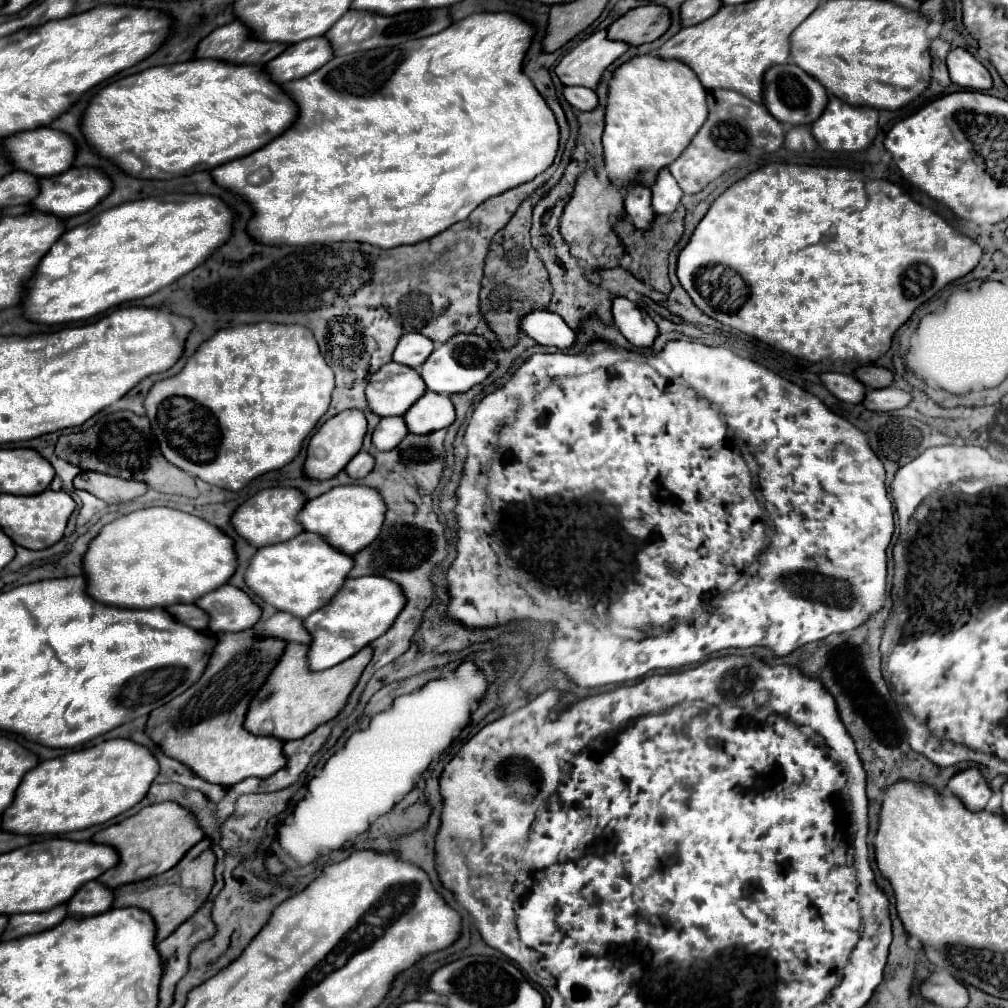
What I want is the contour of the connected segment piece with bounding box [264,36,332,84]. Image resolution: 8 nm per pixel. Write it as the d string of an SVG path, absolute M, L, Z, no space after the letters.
M318 36L288 46L280 56L264 64L264 68L272 72L272 80L280 80L280 84L284 84L308 76L308 72L318 70L330 58L332 58L332 48L328 40L324 36Z

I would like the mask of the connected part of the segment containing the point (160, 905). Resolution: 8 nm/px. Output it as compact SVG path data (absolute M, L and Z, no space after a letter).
M204 838L202 842L192 846L172 870L168 870L160 876L154 876L154 878L148 878L142 882L134 882L134 884L124 884L124 886L112 890L114 892L112 908L134 906L134 908L140 908L146 914L150 914L156 924L156 940L154 942L160 942L174 928L178 928L184 920L188 920L208 898L208 894L214 886L214 864L216 864L216 856L210 850L210 840Z

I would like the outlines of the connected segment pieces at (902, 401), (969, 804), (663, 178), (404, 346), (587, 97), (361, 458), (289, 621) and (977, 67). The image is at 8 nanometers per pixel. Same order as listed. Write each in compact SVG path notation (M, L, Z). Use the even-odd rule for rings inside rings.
M880 388L880 390L868 390L862 400L862 406L872 412L890 412L890 410L908 406L910 400L912 400L912 396L904 390Z
M968 768L968 770L962 770L962 772L954 774L946 788L952 794L956 794L964 802L964 806L972 812L984 810L990 796L992 796L992 790L990 790L988 782L984 780L984 776L978 768Z
M662 168L658 172L658 178L650 190L652 190L652 208L656 214L672 214L680 206L682 190L668 168Z
M404 334L394 350L394 362L410 366L410 368L420 368L424 360L432 354L434 342L428 340L422 334Z
M568 86L568 88L564 88L564 98L574 110L592 110L598 106L596 92L588 90L588 88Z
M358 452L358 454L348 462L348 466L346 466L344 470L346 470L346 474L348 474L350 478L360 480L360 478L364 478L372 468L374 468L374 458L372 458L368 452Z
M276 612L272 618L258 622L254 630L264 632L264 636L280 636L280 640L288 640L288 642L300 642L300 644L310 642L310 634L304 630L302 620L286 612Z
M954 48L946 58L950 78L954 84L970 90L988 90L992 88L990 72L964 48Z

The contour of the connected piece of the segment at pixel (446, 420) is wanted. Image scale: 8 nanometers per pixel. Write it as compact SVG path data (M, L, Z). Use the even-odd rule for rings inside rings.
M426 392L404 414L404 422L408 424L410 434L430 434L440 428L448 428L454 418L456 412L448 396L440 396L436 392Z

